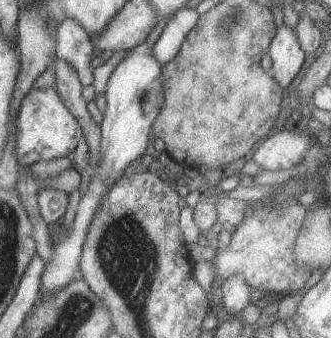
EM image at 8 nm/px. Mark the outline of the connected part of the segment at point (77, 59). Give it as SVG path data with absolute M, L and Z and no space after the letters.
M65 18L57 29L57 56L66 60L77 71L83 86L93 84L91 60L98 53L91 42L88 32L74 18Z

